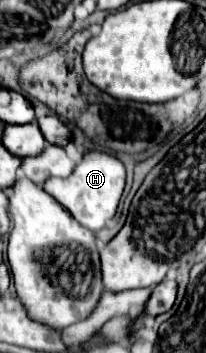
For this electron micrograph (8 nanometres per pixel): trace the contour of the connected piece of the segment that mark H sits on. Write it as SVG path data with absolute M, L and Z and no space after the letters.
M88 151L84 153L82 161L76 165L76 169L68 177L48 179L44 183L44 189L58 203L62 203L80 225L84 225L90 231L100 231L106 225L106 221L110 221L116 215L116 209L124 191L124 181L126 181L126 171L122 161L102 151Z

